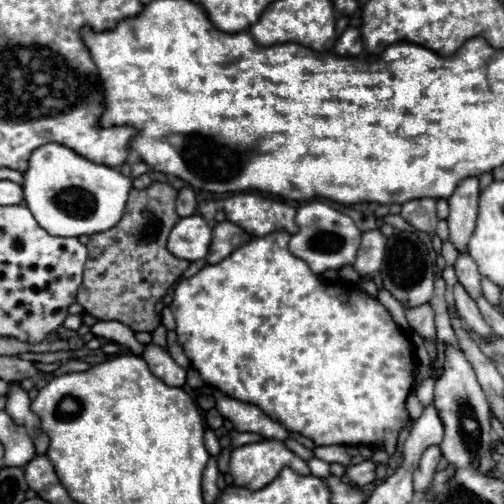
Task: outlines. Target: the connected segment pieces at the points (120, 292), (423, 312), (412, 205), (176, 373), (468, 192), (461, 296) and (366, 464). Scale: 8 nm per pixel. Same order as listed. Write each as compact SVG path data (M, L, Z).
M150 185L142 191L130 189L122 219L112 229L90 235L90 241L86 245L88 261L82 285L88 291L108 289L106 293L110 295L78 295L76 301L84 307L86 313L98 317L100 321L118 319L134 331L152 333L160 325L154 305L164 297L164 293L180 279L182 271L190 265L186 259L174 257L166 249L168 233L178 221L174 201L176 189L170 185Z
M430 303L418 305L418 307L408 307L406 309L406 319L410 327L420 333L424 339L436 339L436 327L434 327L434 309Z
M414 199L414 201L406 201L402 205L402 213L400 213L410 225L414 225L420 231L426 233L434 233L436 231L436 201L434 199Z
M154 343L152 345L146 345L146 351L142 355L152 373L156 373L156 377L160 377L166 385L172 385L172 387L184 387L186 385L186 371L160 347L156 347Z
M466 177L458 183L456 191L448 199L450 241L456 245L458 251L466 249L468 239L472 235L472 229L476 223L476 213L478 213L478 193L480 193L478 177Z
M456 283L452 287L452 297L454 297L454 307L456 307L458 315L462 317L462 321L466 323L468 329L472 329L478 337L492 337L494 335L492 329L488 329L488 325L480 317L480 311L478 311L474 299L468 295L468 291L464 289L462 283Z
M362 461L358 465L346 467L346 477L350 479L352 485L364 487L364 485L374 481L374 469L376 469L376 465L372 461Z

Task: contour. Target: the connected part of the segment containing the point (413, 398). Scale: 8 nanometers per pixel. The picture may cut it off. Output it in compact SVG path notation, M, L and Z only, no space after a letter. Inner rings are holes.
M412 393L408 396L408 399L406 401L406 408L410 417L413 418L413 420L418 419L418 417L420 417L424 409L420 404L415 393Z

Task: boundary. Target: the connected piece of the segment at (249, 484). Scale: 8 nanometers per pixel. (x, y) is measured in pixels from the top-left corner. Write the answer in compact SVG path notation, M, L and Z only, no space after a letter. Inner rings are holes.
M276 439L236 447L230 457L230 475L234 483L250 491L268 485L284 467L290 467L298 475L310 475L306 461Z

